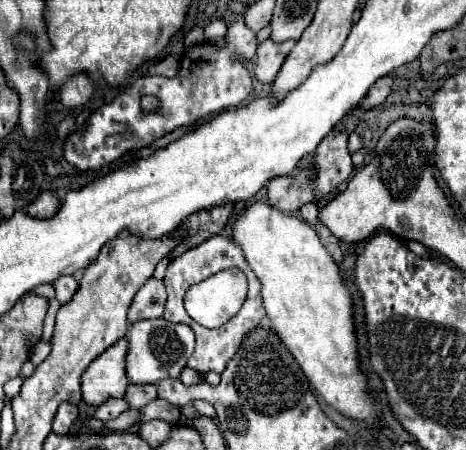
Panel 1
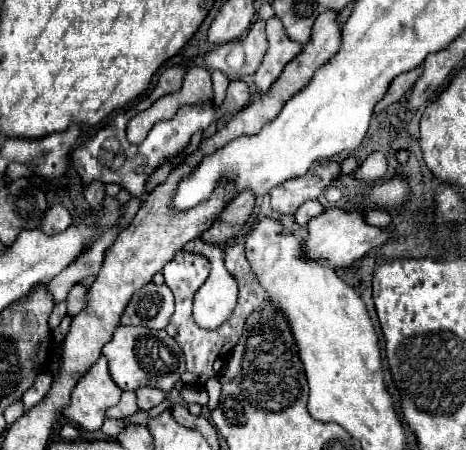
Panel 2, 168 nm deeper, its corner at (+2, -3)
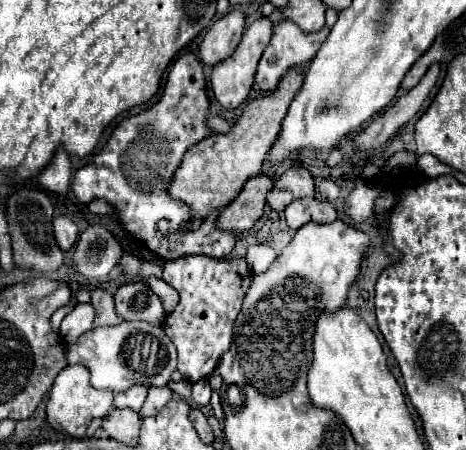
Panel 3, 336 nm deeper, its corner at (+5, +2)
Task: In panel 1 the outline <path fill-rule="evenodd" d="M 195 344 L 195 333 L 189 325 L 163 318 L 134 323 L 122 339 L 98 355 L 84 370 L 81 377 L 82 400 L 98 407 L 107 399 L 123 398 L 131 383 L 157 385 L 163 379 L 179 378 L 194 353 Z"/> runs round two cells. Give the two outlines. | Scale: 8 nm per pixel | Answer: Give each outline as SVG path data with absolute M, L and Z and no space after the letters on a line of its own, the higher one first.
M150 319L129 326L125 337L128 338L128 355L126 356L126 375L129 384L145 383L157 385L160 380L179 378L187 367L188 359L194 353L196 339L192 327L186 324L172 323L166 319Z
M122 337L88 365L81 377L82 400L98 407L107 399L123 398L129 385L126 375L128 338Z

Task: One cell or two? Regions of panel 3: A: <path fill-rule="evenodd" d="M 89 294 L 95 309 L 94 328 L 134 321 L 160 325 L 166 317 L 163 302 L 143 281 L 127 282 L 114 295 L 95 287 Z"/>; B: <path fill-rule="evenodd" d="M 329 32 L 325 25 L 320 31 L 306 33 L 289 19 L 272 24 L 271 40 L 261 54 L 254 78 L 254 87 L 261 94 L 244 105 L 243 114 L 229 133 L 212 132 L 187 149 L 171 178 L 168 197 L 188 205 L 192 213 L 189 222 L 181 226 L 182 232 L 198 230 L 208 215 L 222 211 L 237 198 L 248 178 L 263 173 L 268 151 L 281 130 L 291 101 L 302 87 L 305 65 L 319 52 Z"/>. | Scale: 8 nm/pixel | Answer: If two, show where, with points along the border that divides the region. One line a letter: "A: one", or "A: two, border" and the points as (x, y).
A: two, border (114, 295), (114, 310), (122, 321)
B: two, border (304, 67), (292, 67), (278, 80), (276, 87), (272, 91), (261, 94)

